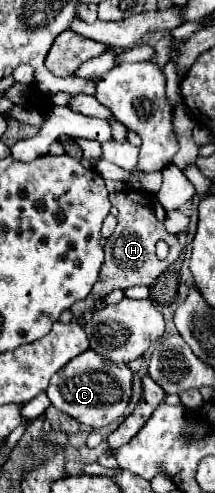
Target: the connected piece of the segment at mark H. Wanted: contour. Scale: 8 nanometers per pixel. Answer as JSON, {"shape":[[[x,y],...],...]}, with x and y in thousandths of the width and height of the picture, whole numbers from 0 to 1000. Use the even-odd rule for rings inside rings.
{"shape":[[[563,385],[535,394],[507,394],[516,414],[544,422],[544,462],[535,471],[498,483],[488,495],[488,535],[460,552],[460,568],[433,580],[414,604],[395,613],[340,617],[321,629],[349,645],[377,645],[386,633],[433,629],[442,609],[488,604],[516,588],[591,588],[600,580],[702,580],[721,564],[786,540],[805,535],[833,515],[842,515],[842,495],[823,475],[795,475],[767,467],[767,426],[721,402],[721,394],[693,389],[647,389],[647,385]],[[730,487],[767,487],[786,495],[786,519],[777,527],[730,527],[721,519],[721,495]]]}

